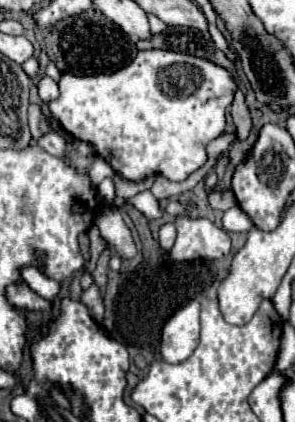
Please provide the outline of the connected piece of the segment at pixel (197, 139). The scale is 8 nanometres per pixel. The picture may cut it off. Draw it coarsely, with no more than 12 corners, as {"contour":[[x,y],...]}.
{"contour":[[186,53],[64,73],[48,109],[124,179],[184,181],[238,85]]}

